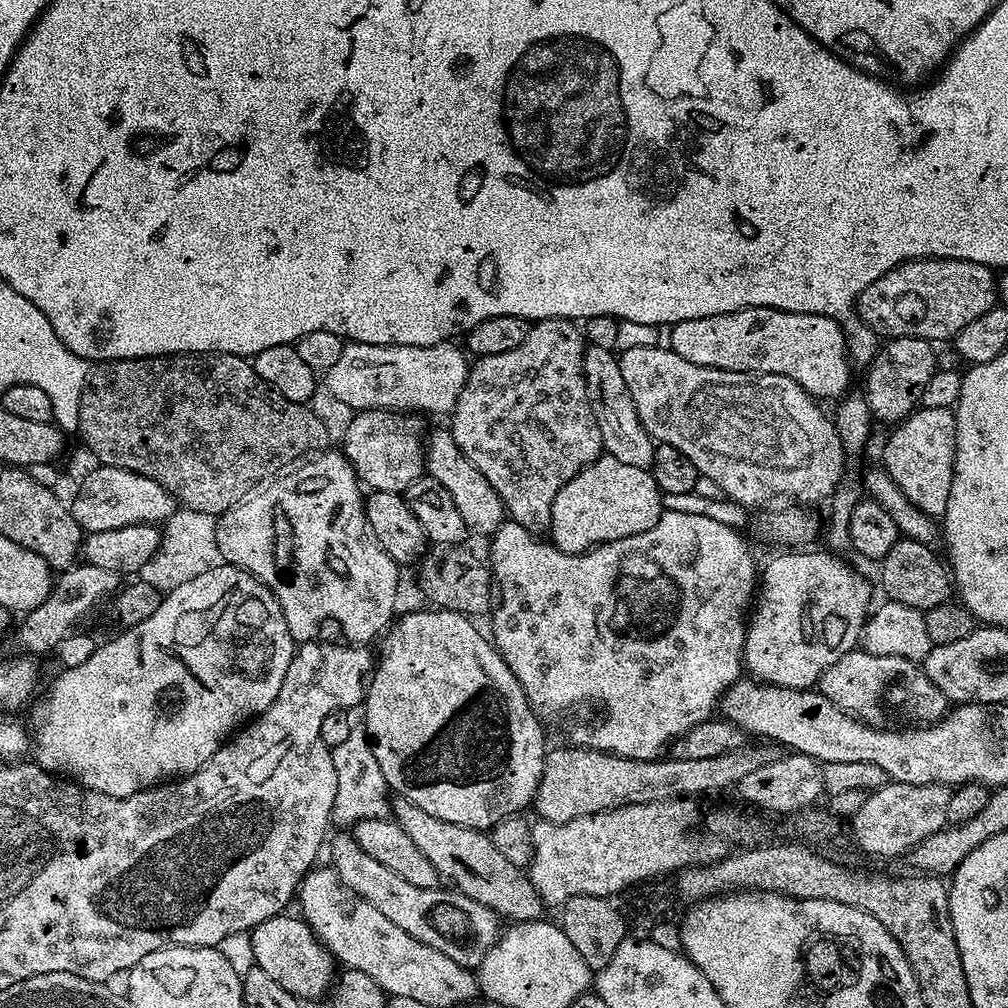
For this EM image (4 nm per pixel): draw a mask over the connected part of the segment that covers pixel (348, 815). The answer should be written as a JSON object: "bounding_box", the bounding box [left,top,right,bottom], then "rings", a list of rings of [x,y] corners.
{"bounding_box":[331,727,392,824],"rings":[[[351,727],[347,739],[331,749],[331,754],[335,773],[338,775],[338,787],[335,790],[332,807],[333,819],[336,822],[349,822],[349,824],[370,818],[387,819],[392,812],[391,801],[388,802],[390,789],[363,727]]]}

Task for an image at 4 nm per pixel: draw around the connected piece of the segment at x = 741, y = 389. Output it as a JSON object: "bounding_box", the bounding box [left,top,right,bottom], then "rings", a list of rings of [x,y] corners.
{"bounding_box":[618,346,846,508],"rings":[[[639,346],[621,351],[618,359],[626,390],[630,390],[638,418],[653,441],[682,450],[701,477],[717,484],[734,503],[756,508],[780,499],[800,506],[816,506],[812,504],[827,501],[845,479],[846,451],[836,425],[798,382],[769,372],[731,372],[698,366],[686,362],[668,346]]]}

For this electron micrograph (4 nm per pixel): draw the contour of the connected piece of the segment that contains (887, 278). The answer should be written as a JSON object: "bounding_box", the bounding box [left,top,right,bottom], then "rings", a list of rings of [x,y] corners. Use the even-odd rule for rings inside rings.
{"bounding_box":[855,258,998,342],"rings":[[[909,258],[891,268],[882,278],[878,278],[855,303],[855,310],[862,322],[879,333],[881,337],[917,336],[929,342],[951,341],[974,318],[982,318],[998,304],[998,280],[993,269],[987,264],[975,264],[969,260],[938,260],[935,258]]]}

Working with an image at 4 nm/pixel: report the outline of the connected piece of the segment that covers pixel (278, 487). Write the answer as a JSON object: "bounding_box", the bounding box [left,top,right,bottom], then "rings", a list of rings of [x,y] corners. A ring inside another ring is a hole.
{"bounding_box":[216,450,402,646],"rings":[[[329,450],[321,451],[319,454],[297,463],[291,470],[277,475],[271,482],[265,483],[259,490],[253,491],[251,495],[241,500],[240,503],[235,504],[230,510],[226,510],[222,513],[216,520],[217,546],[218,550],[221,551],[223,563],[232,564],[235,568],[241,568],[250,573],[250,575],[258,577],[260,581],[276,595],[276,601],[280,604],[282,614],[286,618],[286,626],[290,630],[293,641],[315,641],[317,639],[316,631],[319,630],[320,624],[326,623],[327,620],[333,620],[333,622],[340,627],[341,634],[345,636],[341,637],[343,637],[345,641],[360,646],[368,642],[364,640],[374,639],[373,641],[375,641],[377,637],[393,623],[394,615],[396,614],[394,594],[395,590],[398,589],[398,582],[402,572],[398,565],[392,561],[390,554],[386,554],[386,550],[382,550],[380,543],[378,543],[376,539],[373,538],[372,533],[368,531],[368,523],[364,517],[362,485],[356,478],[356,471],[352,469],[348,459],[344,457],[343,451],[328,451]]]}

